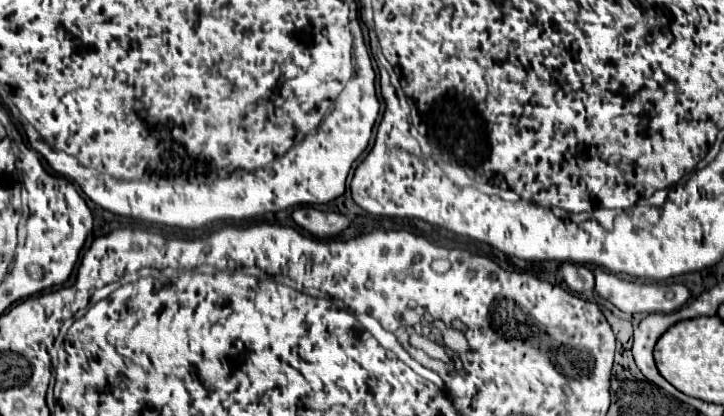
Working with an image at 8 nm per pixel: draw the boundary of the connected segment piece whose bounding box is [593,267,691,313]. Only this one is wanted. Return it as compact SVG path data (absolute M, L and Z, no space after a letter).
M597 267L593 273L595 273L595 291L625 313L673 313L681 309L691 297L691 291L681 283L633 283L623 281L613 273L603 271L601 267Z

